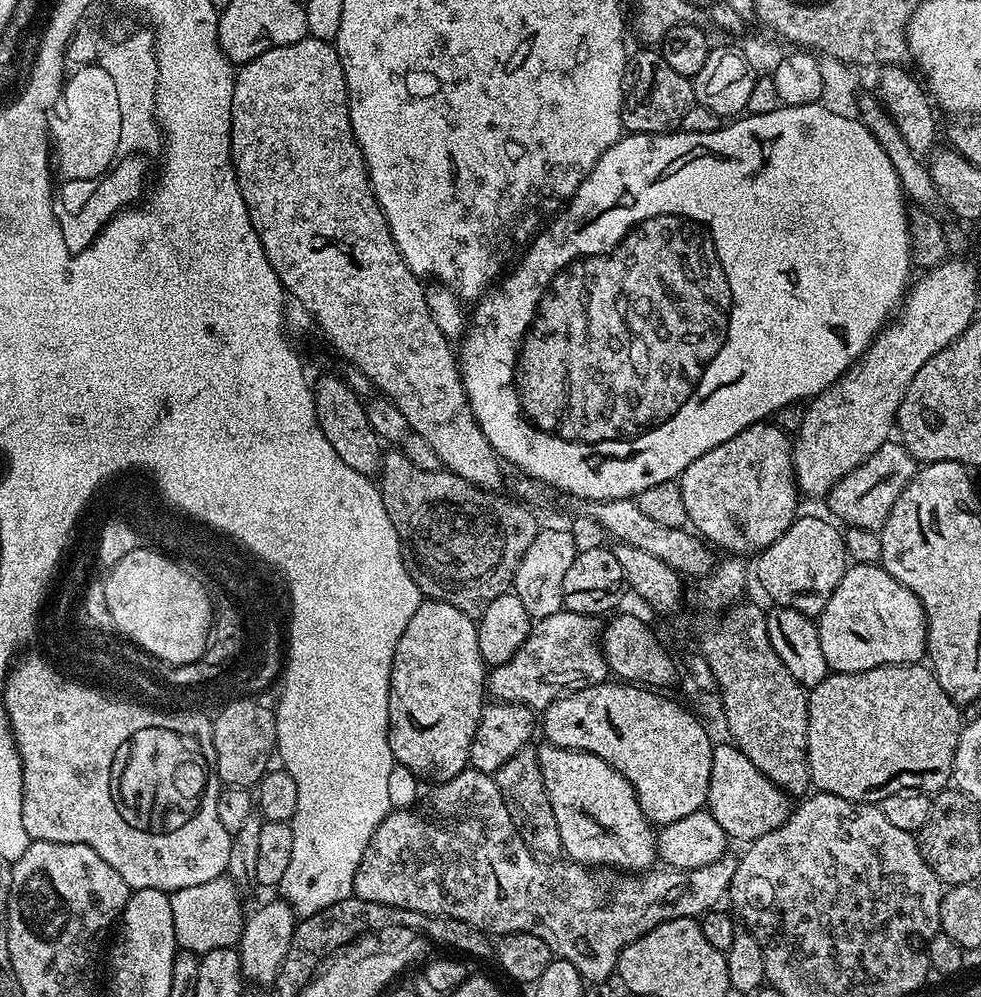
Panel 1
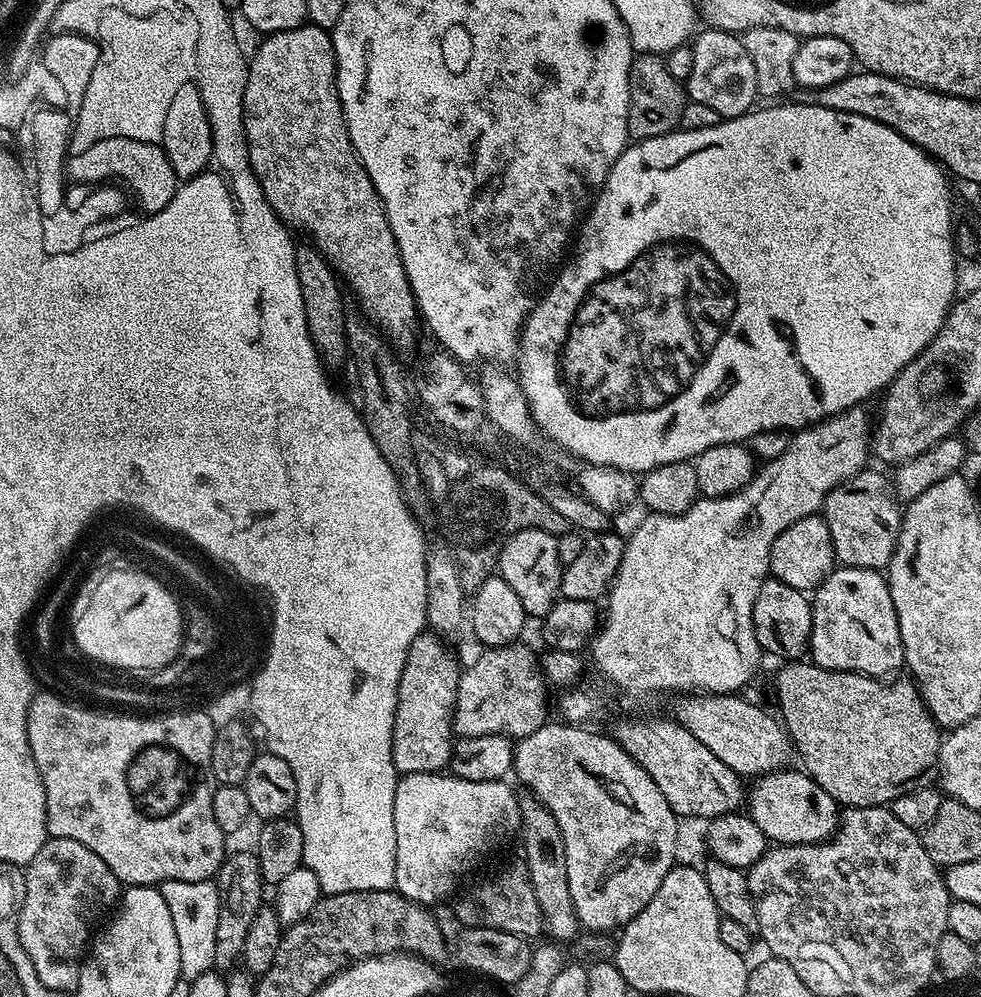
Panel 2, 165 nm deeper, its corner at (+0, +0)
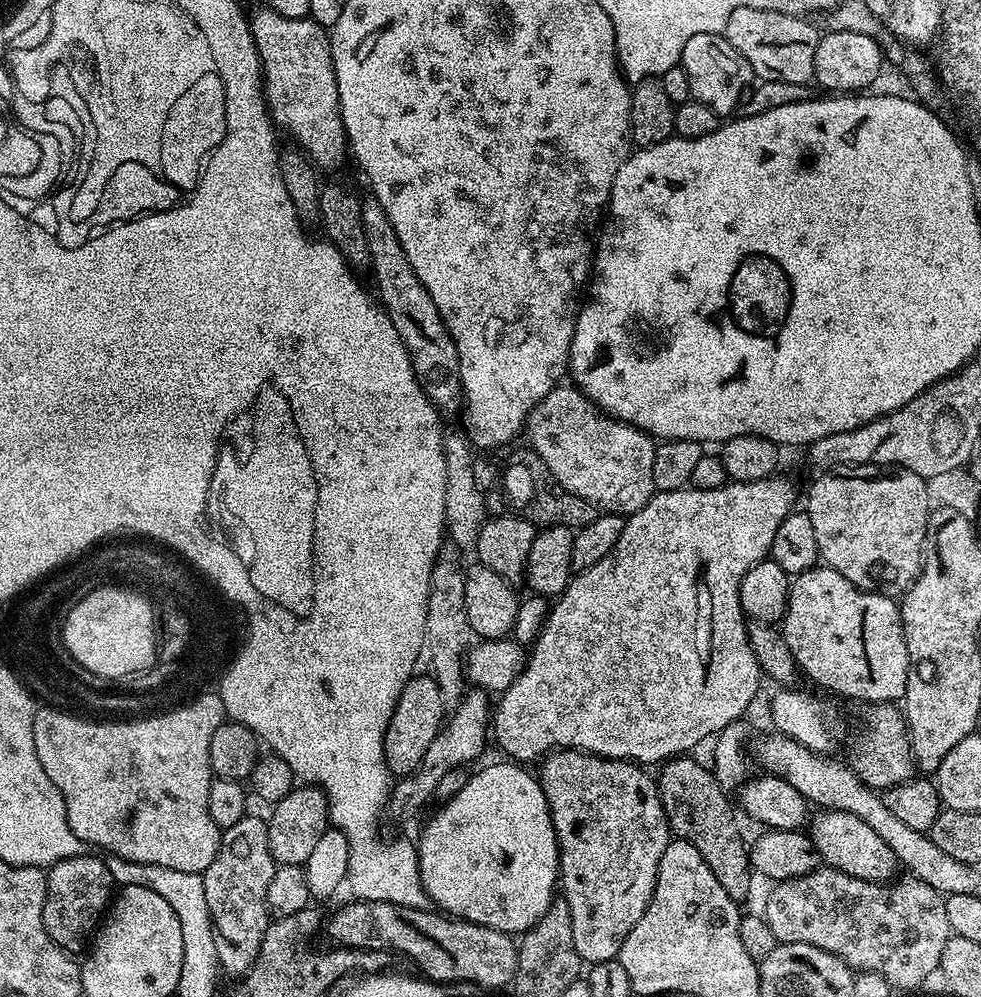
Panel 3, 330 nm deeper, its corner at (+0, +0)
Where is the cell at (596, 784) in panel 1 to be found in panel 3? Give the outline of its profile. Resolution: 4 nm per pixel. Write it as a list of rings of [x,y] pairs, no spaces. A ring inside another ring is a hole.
[[[579,750],[547,753],[540,766],[538,779],[546,794],[556,841],[560,843],[558,884],[562,898],[570,906],[574,950],[578,950],[581,961],[588,966],[615,960],[619,957],[622,942],[626,942],[626,934],[634,930],[650,902],[656,885],[658,862],[662,862],[662,854],[670,839],[657,781],[653,777],[651,780],[641,765],[630,760],[607,760],[605,756],[592,756]]]

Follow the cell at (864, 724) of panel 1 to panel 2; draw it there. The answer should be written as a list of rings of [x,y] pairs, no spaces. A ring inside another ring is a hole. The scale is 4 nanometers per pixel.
[[[788,662],[783,666],[785,668],[780,668],[776,672],[776,704],[780,707],[780,712],[778,711],[779,719],[783,723],[785,732],[788,733],[788,739],[795,755],[797,752],[800,755],[801,762],[804,763],[801,764],[803,771],[808,773],[811,780],[818,782],[818,786],[822,786],[822,790],[826,790],[826,794],[830,794],[830,798],[834,798],[837,804],[849,808],[888,806],[891,805],[894,798],[898,798],[915,788],[929,787],[937,779],[942,729],[930,714],[928,707],[925,706],[924,699],[920,696],[919,687],[911,679],[889,679],[885,682],[883,679],[874,676],[863,676],[860,672],[826,670],[811,662]]]

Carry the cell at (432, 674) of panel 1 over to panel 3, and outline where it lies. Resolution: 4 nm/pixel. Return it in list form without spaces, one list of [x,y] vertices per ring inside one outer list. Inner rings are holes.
[[[413,675],[402,690],[402,694],[396,699],[394,714],[386,726],[384,761],[393,777],[411,776],[420,767],[426,750],[430,750],[430,742],[434,742],[445,720],[446,713],[439,686],[430,675]]]

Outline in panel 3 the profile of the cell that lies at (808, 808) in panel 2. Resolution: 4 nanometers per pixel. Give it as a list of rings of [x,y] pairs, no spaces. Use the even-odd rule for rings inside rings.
[[[817,811],[810,820],[810,835],[821,861],[827,867],[841,871],[842,874],[853,875],[854,878],[872,883],[888,882],[897,875],[895,872],[896,868],[898,869],[898,861],[894,850],[890,850],[890,846],[882,842],[882,837],[871,826],[866,826],[866,822],[862,822],[862,818],[854,818],[854,814]]]

